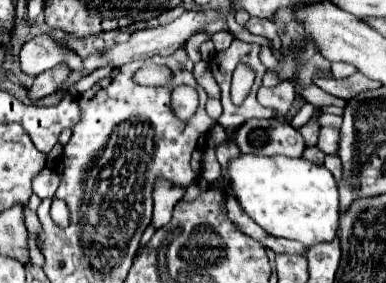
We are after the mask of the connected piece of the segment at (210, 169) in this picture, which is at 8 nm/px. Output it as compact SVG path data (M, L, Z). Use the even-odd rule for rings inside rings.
M206 147L204 151L204 159L202 159L202 177L212 183L214 179L218 179L222 175L222 167L216 159L216 153L214 153L214 147Z

